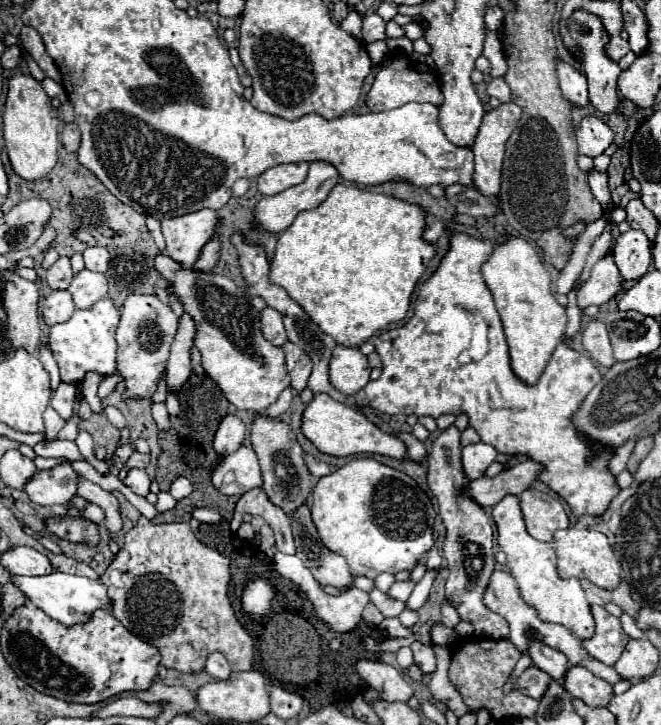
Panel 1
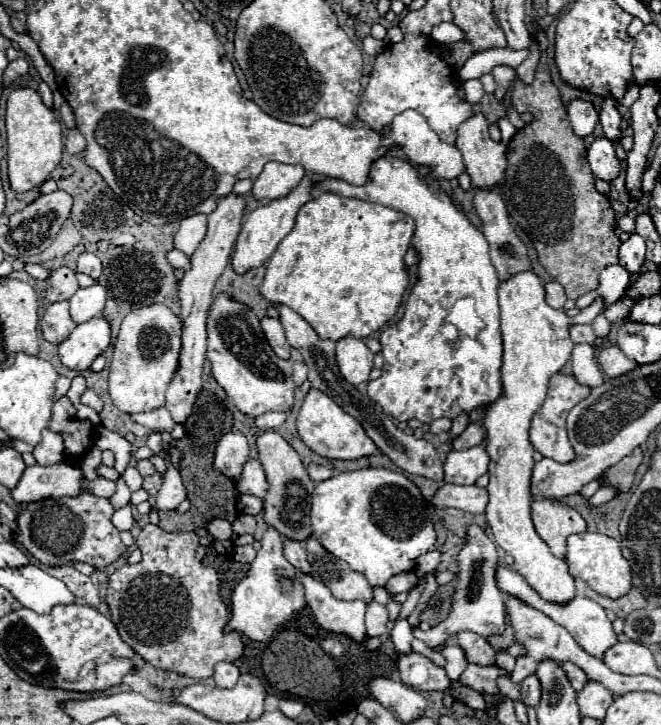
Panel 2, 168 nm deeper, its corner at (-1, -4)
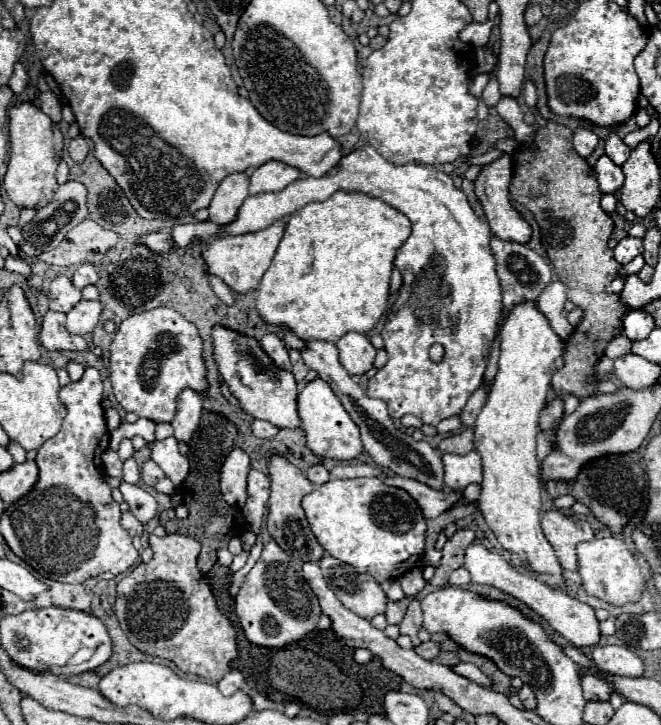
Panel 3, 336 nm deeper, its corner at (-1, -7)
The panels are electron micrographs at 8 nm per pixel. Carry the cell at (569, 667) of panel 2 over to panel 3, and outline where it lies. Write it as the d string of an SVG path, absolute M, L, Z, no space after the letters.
M582 676L582 690L584 690L584 698L598 702L598 700L608 700L612 694L612 688L596 676Z

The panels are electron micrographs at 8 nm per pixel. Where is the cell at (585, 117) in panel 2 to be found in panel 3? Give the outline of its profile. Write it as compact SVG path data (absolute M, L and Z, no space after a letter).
M580 128L580 130L574 132L574 150L576 150L582 158L588 158L588 156L594 152L596 144L598 144L598 136L596 136L592 130Z

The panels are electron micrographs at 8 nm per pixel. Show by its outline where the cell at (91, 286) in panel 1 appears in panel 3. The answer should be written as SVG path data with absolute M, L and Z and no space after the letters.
M78 302L70 312L68 312L68 320L66 320L66 330L72 332L72 334L78 334L78 336L84 336L84 334L90 334L98 320L100 320L100 312L102 312L102 306L100 302Z

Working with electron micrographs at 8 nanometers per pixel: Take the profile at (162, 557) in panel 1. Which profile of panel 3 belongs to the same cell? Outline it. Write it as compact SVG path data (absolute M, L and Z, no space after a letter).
M150 534L148 542L154 550L154 558L148 564L138 564L118 582L116 618L120 622L120 628L124 630L132 646L136 646L140 652L172 660L186 674L218 682L230 670L230 662L238 656L236 632L230 620L222 612L218 612L212 590L206 584L202 572L196 568L200 544L190 536L178 536L178 534L168 534L166 538Z

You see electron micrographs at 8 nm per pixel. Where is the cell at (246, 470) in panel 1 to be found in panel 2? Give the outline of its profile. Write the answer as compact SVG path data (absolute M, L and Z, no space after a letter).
M248 459L244 463L242 475L236 481L236 489L238 489L238 493L256 495L260 499L266 495L268 483L266 483L266 475L264 475L264 469L258 459Z

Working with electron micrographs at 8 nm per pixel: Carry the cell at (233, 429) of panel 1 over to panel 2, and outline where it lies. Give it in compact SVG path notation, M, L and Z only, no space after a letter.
M230 431L216 445L214 465L224 475L238 477L242 473L242 465L248 459L248 455L250 455L250 447L248 447L248 439L244 437L244 433Z

